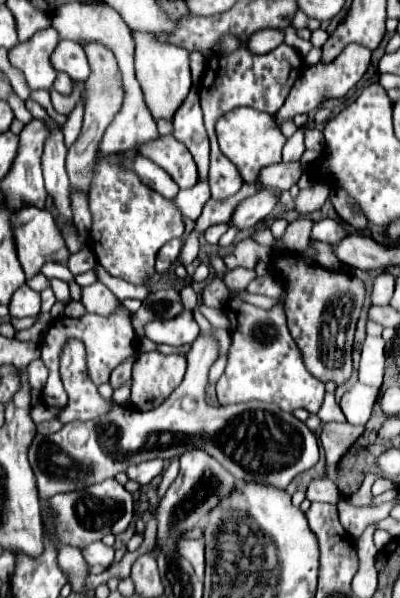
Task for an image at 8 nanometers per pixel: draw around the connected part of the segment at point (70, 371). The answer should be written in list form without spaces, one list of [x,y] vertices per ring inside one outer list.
[[[76,339],[66,341],[60,353],[60,377],[70,397],[64,413],[58,417],[62,423],[74,419],[90,421],[94,417],[100,417],[102,413],[108,413],[116,405],[114,399],[104,399],[98,393],[94,381],[90,381],[86,369],[86,349],[82,341]]]

